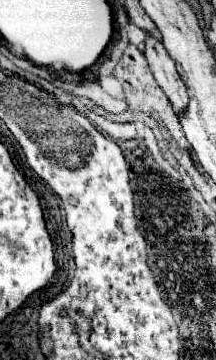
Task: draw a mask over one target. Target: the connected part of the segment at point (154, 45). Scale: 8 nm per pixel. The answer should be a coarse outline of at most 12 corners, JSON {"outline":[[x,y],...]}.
{"outline":[[146,37],[146,53],[156,83],[174,113],[188,107],[182,83],[164,45]]}

